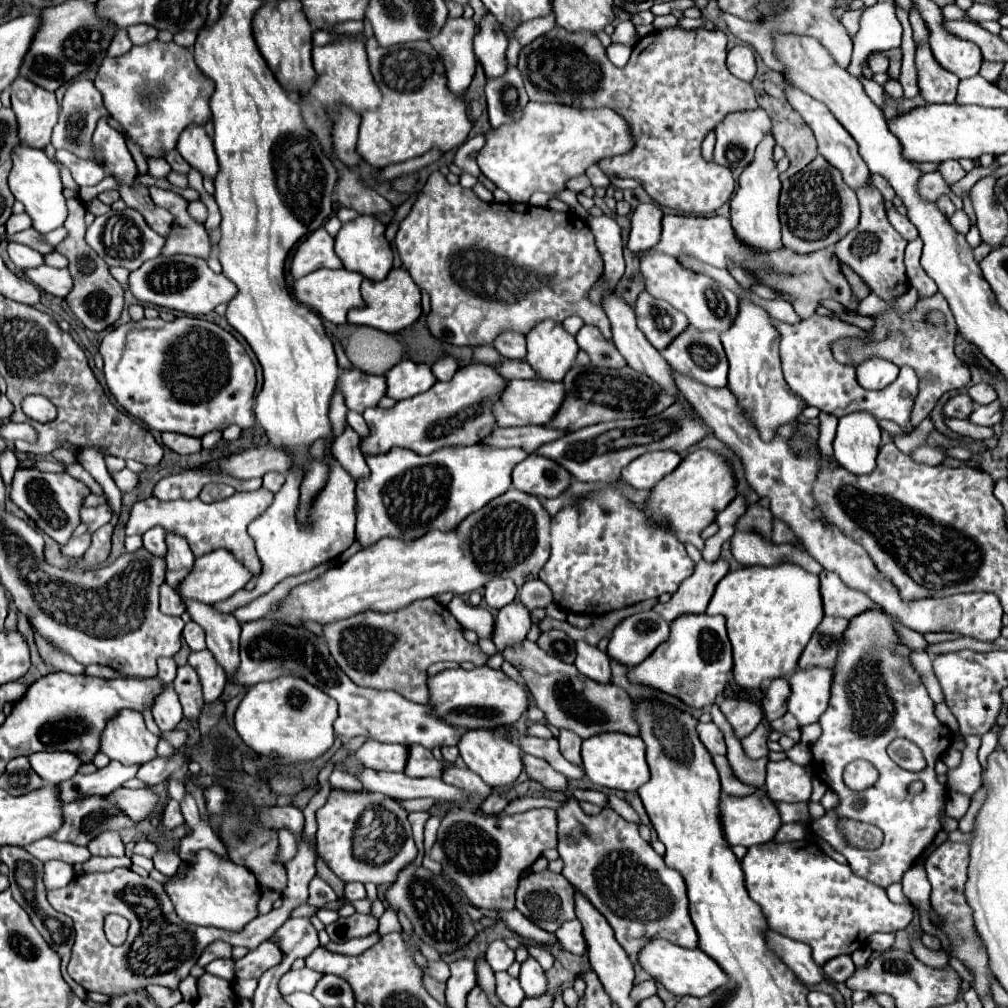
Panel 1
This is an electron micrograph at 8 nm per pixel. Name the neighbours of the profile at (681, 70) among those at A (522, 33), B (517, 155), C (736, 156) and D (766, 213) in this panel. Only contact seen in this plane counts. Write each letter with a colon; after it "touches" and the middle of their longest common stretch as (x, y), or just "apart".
A: touches (539, 36)
B: touches (597, 107)
C: touches (732, 112)
D: touches (734, 190)

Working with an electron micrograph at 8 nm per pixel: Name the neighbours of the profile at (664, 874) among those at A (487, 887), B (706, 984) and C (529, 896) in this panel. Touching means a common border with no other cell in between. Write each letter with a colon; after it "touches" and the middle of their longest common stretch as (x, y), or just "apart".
A: touches (557, 829)
B: touches (665, 939)
C: touches (568, 881)

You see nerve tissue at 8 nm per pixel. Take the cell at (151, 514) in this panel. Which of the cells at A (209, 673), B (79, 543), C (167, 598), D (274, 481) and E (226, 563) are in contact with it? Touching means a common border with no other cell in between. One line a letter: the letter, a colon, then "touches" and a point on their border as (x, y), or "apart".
A: apart
B: apart
C: apart
D: touches (268, 489)
E: touches (232, 555)

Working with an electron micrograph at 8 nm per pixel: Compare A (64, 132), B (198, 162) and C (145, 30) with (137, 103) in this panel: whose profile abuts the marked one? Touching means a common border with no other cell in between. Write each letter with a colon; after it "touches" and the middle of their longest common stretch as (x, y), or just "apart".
A: touches (102, 97)
B: touches (184, 130)
C: touches (145, 43)

